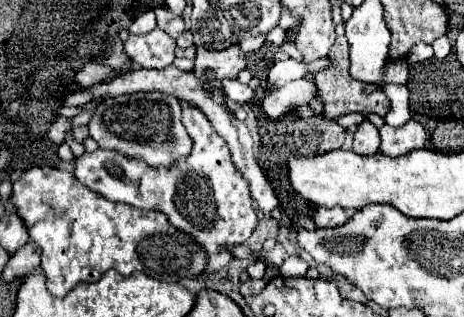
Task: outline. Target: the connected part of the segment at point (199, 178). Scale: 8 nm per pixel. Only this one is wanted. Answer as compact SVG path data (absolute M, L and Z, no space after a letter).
M184 107L182 123L192 139L192 153L184 159L178 159L174 165L160 167L160 171L158 171L150 165L146 165L142 159L126 157L114 149L98 149L94 153L84 153L76 159L76 177L86 187L90 187L92 191L100 193L102 197L106 197L110 201L122 201L122 203L128 203L142 211L166 213L174 227L178 227L184 233L190 233L190 237L194 237L208 251L210 259L208 259L206 271L216 271L216 269L226 267L232 261L232 255L226 249L230 245L244 243L252 235L254 227L258 225L256 207L250 197L248 181L242 177L242 173L232 163L232 155L230 155L230 149L226 147L226 141L214 131L214 127L210 127L210 121L206 121L202 111L198 111L196 107Z

